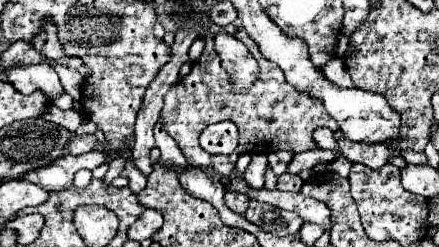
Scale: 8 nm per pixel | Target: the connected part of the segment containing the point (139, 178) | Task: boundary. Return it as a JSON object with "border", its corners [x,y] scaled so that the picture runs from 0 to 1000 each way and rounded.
{"border":[[[301,628],[287,644],[287,668],[282,668],[282,692],[278,692],[278,709],[282,717],[292,717],[292,765],[301,773],[301,781],[319,781],[328,757],[333,757],[333,709],[319,692],[319,684],[310,684],[310,668],[305,668],[305,652],[301,652]]]}

